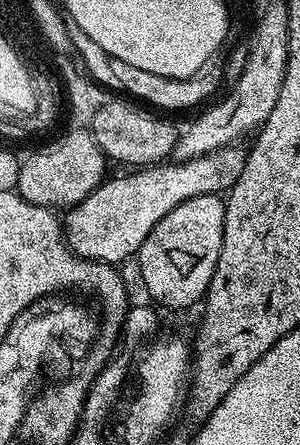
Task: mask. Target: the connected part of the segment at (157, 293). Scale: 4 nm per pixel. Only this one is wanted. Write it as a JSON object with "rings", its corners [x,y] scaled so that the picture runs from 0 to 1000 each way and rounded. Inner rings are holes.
{"rings":[[[723,436],[643,440],[643,449],[590,458],[590,467],[577,467],[577,476],[563,476],[563,485],[550,485],[497,530],[483,530],[457,591],[463,625],[507,681],[560,688],[570,697],[623,697],[647,679],[650,685],[673,681],[737,566],[750,503],[743,456],[747,447]]]}

